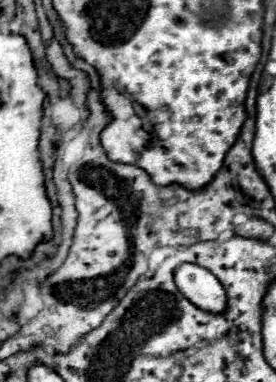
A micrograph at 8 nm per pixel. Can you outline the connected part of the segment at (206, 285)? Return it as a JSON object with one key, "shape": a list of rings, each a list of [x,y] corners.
{"shape":[[[184,263],[174,271],[174,283],[196,307],[210,313],[222,313],[226,309],[224,287],[208,269],[194,263]]]}

